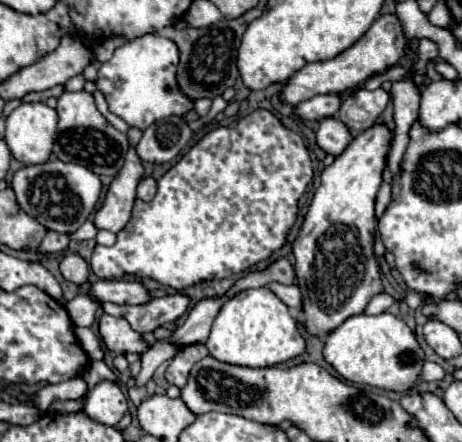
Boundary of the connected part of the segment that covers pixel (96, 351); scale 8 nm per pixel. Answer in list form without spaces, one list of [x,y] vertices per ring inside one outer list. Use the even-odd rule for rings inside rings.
[[[73,326],[74,333],[85,352],[92,360],[103,360],[104,352],[100,347],[100,340],[90,328]]]

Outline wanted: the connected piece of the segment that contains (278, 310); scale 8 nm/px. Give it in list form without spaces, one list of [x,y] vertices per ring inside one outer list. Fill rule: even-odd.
[[[267,286],[243,290],[229,298],[219,310],[211,334],[205,342],[209,354],[219,362],[249,366],[249,368],[265,368],[283,364],[305,352],[305,338],[301,336],[297,322],[285,306]]]

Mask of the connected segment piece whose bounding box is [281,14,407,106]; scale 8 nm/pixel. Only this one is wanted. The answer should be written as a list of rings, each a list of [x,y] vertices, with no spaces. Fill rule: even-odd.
[[[397,14],[379,16],[371,24],[371,28],[351,48],[347,48],[339,56],[335,56],[333,60],[307,64],[295,76],[291,76],[287,86],[283,88],[281,96],[287,104],[295,106],[317,94],[337,94],[337,92],[349,90],[353,86],[359,86],[367,78],[381,74],[381,72],[389,70],[391,66],[395,66],[399,62],[399,58],[405,54],[405,46],[407,46],[407,36],[403,32],[403,26],[401,26],[401,20],[397,18]]]

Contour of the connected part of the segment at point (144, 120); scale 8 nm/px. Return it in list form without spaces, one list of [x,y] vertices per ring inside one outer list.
[[[145,34],[117,48],[113,58],[99,66],[95,84],[103,92],[109,110],[123,118],[131,128],[139,128],[143,132],[161,118],[169,118],[171,114],[183,116],[193,110],[193,102],[189,102],[177,86],[177,62],[179,50],[173,40]]]

